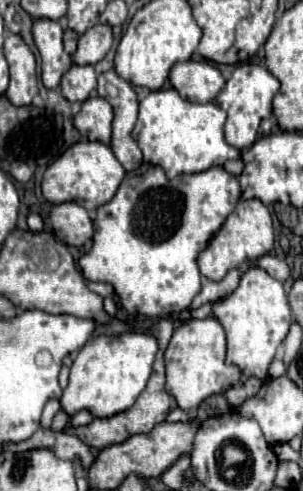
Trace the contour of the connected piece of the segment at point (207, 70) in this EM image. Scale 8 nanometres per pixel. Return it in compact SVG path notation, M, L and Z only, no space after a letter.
M177 62L169 72L171 86L191 102L213 102L221 92L225 80L221 72L209 62Z

